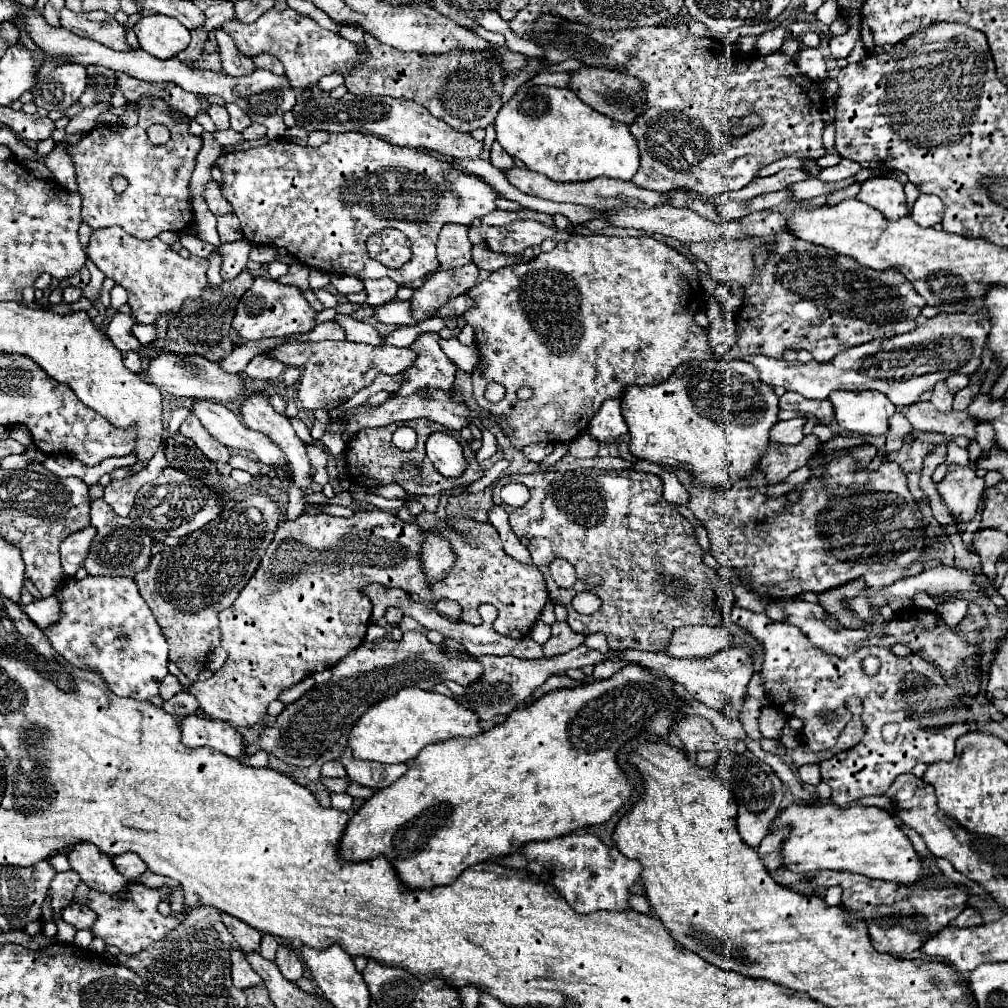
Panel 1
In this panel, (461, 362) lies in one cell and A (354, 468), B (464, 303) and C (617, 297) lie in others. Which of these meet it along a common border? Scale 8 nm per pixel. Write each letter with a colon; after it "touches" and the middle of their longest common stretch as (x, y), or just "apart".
A: apart
B: apart
C: touches (478, 352)

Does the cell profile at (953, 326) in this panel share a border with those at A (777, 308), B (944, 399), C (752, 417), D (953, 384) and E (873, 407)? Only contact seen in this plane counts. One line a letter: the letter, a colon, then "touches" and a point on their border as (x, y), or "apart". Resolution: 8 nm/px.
A: touches (863, 343)
B: touches (937, 382)
C: touches (758, 373)
D: touches (956, 373)
E: touches (865, 389)

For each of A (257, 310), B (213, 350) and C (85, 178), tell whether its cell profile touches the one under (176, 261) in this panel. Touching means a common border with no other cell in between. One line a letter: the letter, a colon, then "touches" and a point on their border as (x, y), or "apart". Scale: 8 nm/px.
A: apart
B: touches (182, 304)
C: touches (126, 232)

